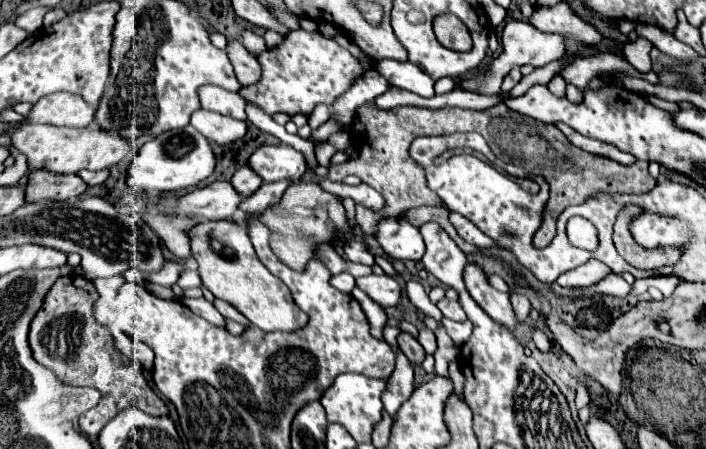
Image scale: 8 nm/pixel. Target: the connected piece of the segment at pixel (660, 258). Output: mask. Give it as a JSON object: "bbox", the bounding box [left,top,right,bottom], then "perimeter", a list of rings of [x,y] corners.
{"bbox":[614,205,685,269],"perimeter":[[[625,205],[623,207],[621,217],[619,217],[621,223],[617,225],[617,239],[614,239],[617,252],[639,269],[655,269],[661,265],[677,263],[685,251],[683,245],[665,245],[665,247],[645,249],[635,242],[631,231],[629,231],[629,225],[639,213],[643,213],[643,207],[639,207],[639,205]]]}

